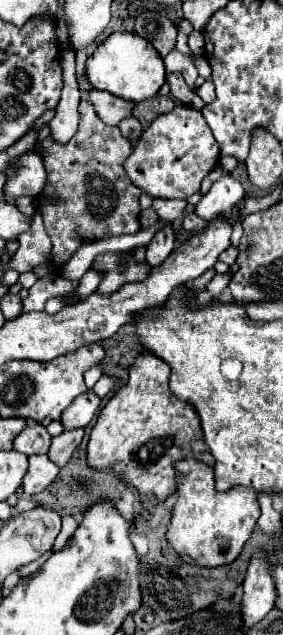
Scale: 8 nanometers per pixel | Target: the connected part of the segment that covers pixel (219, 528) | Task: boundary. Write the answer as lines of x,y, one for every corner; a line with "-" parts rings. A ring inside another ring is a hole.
196,458
176,462
176,482
178,500
172,510
172,520
168,526
168,544
180,554
182,560
196,566
224,566
238,558
244,542
250,538
260,516
258,494
252,488
236,486
228,492
218,492
214,488
214,470
198,462

